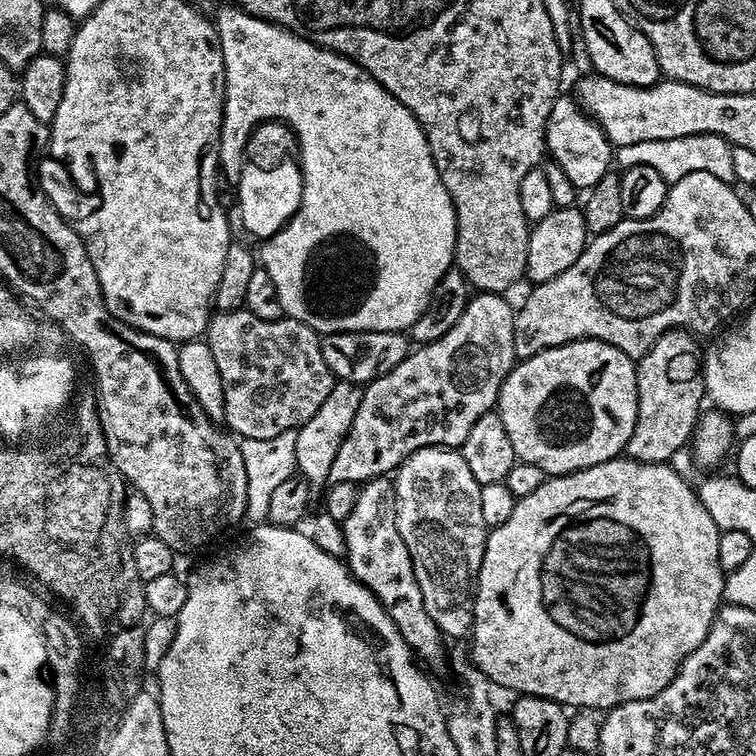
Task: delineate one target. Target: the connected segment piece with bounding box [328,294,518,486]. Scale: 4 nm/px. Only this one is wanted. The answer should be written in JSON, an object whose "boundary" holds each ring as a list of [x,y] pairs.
{"boundary":[[[500,294],[473,295],[468,301],[466,310],[462,310],[462,318],[458,318],[458,322],[454,322],[454,327],[446,330],[446,334],[442,334],[442,338],[438,338],[438,342],[419,345],[415,350],[409,351],[408,357],[402,362],[398,362],[398,366],[394,366],[394,370],[382,374],[382,378],[374,378],[369,384],[363,385],[358,402],[358,414],[354,414],[354,422],[350,422],[350,430],[346,434],[346,438],[342,442],[342,446],[338,446],[338,454],[334,454],[334,463],[330,465],[328,484],[354,482],[359,486],[364,481],[372,480],[376,476],[388,476],[395,473],[396,469],[400,467],[400,461],[404,460],[410,453],[417,452],[420,448],[451,448],[456,450],[466,442],[466,434],[470,434],[470,426],[474,426],[474,422],[478,422],[478,418],[482,418],[482,414],[491,412],[497,407],[502,382],[508,377],[518,360],[514,350],[514,318],[516,313],[513,305],[508,305],[504,299],[505,297]]]}

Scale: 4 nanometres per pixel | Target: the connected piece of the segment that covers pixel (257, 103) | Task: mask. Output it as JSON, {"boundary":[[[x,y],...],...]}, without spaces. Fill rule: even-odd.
{"boundary":[[[243,7],[220,8],[214,15],[216,39],[220,45],[222,62],[224,63],[224,117],[220,127],[220,163],[219,171],[239,181],[244,147],[248,144],[248,135],[260,124],[270,120],[279,120],[287,124],[298,137],[300,153],[300,173],[304,176],[304,189],[300,199],[300,208],[292,215],[291,220],[280,231],[263,241],[261,252],[258,252],[259,263],[268,271],[274,281],[274,290],[278,290],[278,302],[282,302],[284,316],[310,326],[315,332],[361,332],[362,330],[390,330],[407,333],[422,318],[432,300],[438,282],[453,267],[456,259],[456,211],[452,205],[446,186],[442,186],[442,178],[436,169],[432,151],[428,145],[426,134],[414,114],[394,94],[385,90],[373,76],[360,64],[350,58],[339,56],[328,48],[319,48],[301,36],[279,28],[269,20],[263,20],[244,11]]]}

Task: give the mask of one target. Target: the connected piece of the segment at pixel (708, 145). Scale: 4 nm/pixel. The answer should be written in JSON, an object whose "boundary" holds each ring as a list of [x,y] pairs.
{"boundary":[[[694,134],[686,138],[666,138],[662,142],[634,142],[634,146],[622,146],[616,148],[614,160],[621,169],[633,168],[634,166],[650,166],[653,170],[658,170],[662,178],[671,186],[686,174],[695,172],[705,172],[714,174],[714,178],[736,180],[734,174],[734,158],[732,157],[733,145],[714,134]]]}

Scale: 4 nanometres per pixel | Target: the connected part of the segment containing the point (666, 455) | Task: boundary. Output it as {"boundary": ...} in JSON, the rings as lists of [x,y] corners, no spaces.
{"boundary":[[[687,330],[663,332],[656,339],[654,346],[636,364],[636,385],[638,386],[638,418],[634,434],[626,449],[627,459],[663,464],[671,461],[672,455],[681,451],[693,439],[696,425],[702,415],[700,403],[705,403],[704,377],[702,375],[702,347],[695,335]]]}

